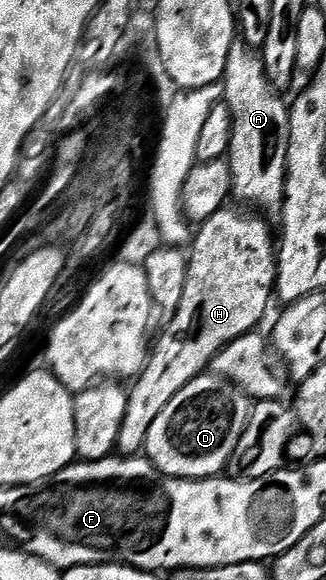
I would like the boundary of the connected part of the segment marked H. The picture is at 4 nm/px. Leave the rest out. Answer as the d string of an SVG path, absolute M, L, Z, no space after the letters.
M218 209L208 221L202 222L189 245L189 275L185 279L185 295L177 311L166 322L159 342L150 348L147 366L134 378L125 403L125 419L121 423L121 435L117 435L116 450L123 455L139 455L147 448L149 427L153 427L157 415L165 411L169 399L181 391L193 379L204 376L210 370L211 360L233 339L255 330L265 312L265 307L275 293L277 272L277 241L271 238L271 229L262 216L254 212L242 213L239 209Z

